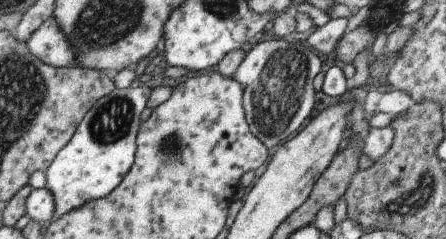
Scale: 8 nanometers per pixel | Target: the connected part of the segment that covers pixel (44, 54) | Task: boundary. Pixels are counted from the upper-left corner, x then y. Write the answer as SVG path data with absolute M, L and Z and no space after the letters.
M53 17L44 19L39 26L30 34L26 40L26 47L35 58L41 60L46 65L52 67L79 67L74 66L76 62L76 50L70 45L63 31L60 31L59 25Z

